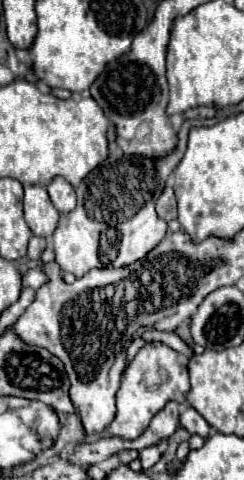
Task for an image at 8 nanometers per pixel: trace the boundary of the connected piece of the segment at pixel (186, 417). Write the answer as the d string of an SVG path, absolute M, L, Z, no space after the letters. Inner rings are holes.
M188 407L182 415L180 415L180 423L182 423L182 427L184 429L188 429L190 433L196 433L196 435L200 435L200 437L208 437L208 433L210 433L210 425L206 423L206 419L196 411L196 409L192 409L192 407Z

